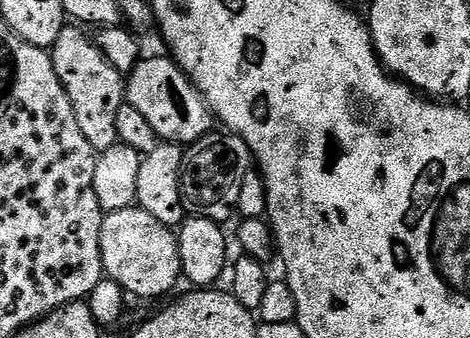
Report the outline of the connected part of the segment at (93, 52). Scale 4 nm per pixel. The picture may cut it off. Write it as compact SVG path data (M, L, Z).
M65 27L61 35L57 35L49 52L57 71L57 79L63 84L63 90L67 93L71 110L77 119L77 127L81 127L81 135L85 135L89 147L102 151L119 141L117 111L125 104L125 77L111 66L94 40L90 36L86 37L82 31L84 32L79 27Z

